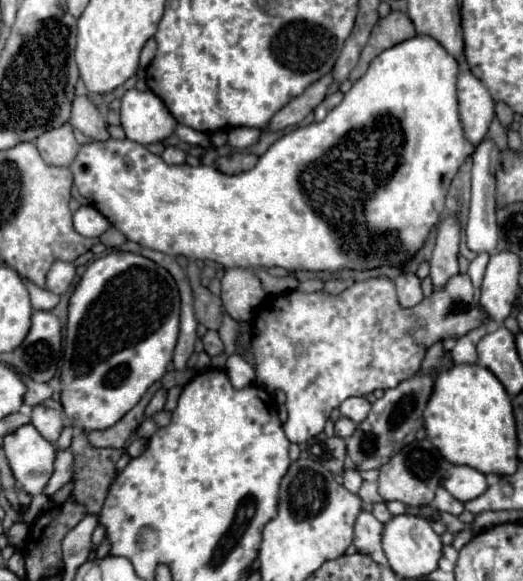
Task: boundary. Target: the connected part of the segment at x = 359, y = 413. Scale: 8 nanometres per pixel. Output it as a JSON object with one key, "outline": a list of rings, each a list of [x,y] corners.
{"outline":[[[349,397],[349,399],[345,399],[345,401],[341,403],[341,407],[339,407],[341,415],[343,415],[343,417],[349,417],[349,419],[355,421],[355,423],[361,423],[361,421],[367,417],[369,409],[371,409],[371,405],[369,405],[369,401],[365,401],[363,397]]]}

